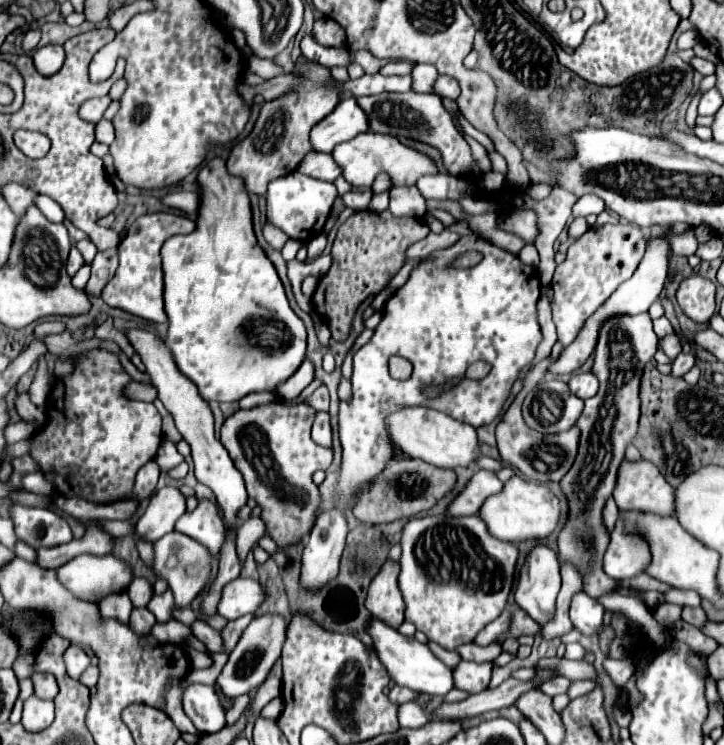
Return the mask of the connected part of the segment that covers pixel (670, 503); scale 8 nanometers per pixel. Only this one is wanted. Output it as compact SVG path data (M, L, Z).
M645 459L623 461L617 473L613 499L621 511L639 509L645 513L673 515L675 493L673 487L661 477L661 471Z

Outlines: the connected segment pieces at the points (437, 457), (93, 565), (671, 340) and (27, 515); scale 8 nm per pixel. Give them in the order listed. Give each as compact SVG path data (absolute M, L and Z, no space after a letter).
M413 407L413 409L399 409L389 413L387 429L395 445L403 449L405 455L413 459L423 459L431 465L453 469L453 467L469 467L479 457L479 441L477 433L471 425L461 423L441 411L425 409L425 407Z
M79 555L75 559L71 559L69 563L65 563L63 567L57 569L59 581L77 597L89 603L99 603L101 599L105 599L109 593L121 593L125 591L131 581L133 581L133 571L131 565L127 561L121 561L115 555L105 555L105 557L97 557L97 555Z
M671 333L671 335L663 337L663 339L659 339L659 349L661 349L667 357L675 359L675 357L681 353L681 339L679 339L679 335Z
M11 505L9 517L15 525L17 539L33 549L61 545L73 539L69 525L63 519L59 519L53 511Z

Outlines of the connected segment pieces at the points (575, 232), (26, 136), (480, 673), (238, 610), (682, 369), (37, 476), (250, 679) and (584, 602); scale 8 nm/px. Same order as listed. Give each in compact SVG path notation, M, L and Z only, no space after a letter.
M583 217L573 219L573 223L571 223L571 225L569 225L569 229L567 229L569 239L577 239L577 237L581 237L587 229L589 229L589 225L587 225L587 221L585 221Z
M17 131L15 145L27 157L37 159L37 157L45 157L45 153L49 151L49 137L45 137L43 133L35 133L35 131Z
M461 661L453 671L455 687L461 691L467 691L469 695L481 693L489 687L491 681L491 663L473 663L473 661Z
M237 577L223 589L217 609L219 609L219 615L233 621L243 615L257 613L257 609L265 603L265 599L267 599L265 587L259 581Z
M681 353L675 361L673 361L673 377L683 377L691 367L695 365L695 357L691 353Z
M39 471L23 475L21 483L23 483L23 487L27 491L37 491L37 493L43 493L43 495L51 495L53 493L53 485L49 481L45 481L43 473L39 473Z
M279 615L255 617L249 623L249 627L243 631L237 647L231 651L229 661L217 679L223 693L227 697L239 697L239 695L245 695L245 693L257 689L265 681L273 663L279 659L283 643L285 643L285 621Z
M585 591L573 597L571 609L569 609L575 629L581 633L589 633L589 635L597 635L597 629L603 623L603 613L605 613L603 605L597 599L589 597Z

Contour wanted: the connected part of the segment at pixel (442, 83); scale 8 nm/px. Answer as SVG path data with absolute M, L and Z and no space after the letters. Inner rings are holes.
M441 75L441 77L437 79L437 83L435 83L435 93L441 95L441 97L449 97L449 99L455 101L461 91L459 91L459 83L457 83L455 79Z

